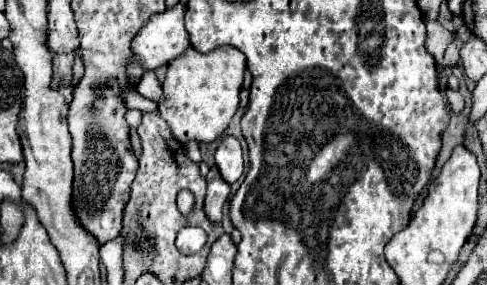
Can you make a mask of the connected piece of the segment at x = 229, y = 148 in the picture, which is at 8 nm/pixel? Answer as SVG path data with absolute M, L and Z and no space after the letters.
M224 137L222 143L216 149L216 165L224 177L224 181L234 183L240 179L244 171L244 159L242 159L242 147L236 137Z

